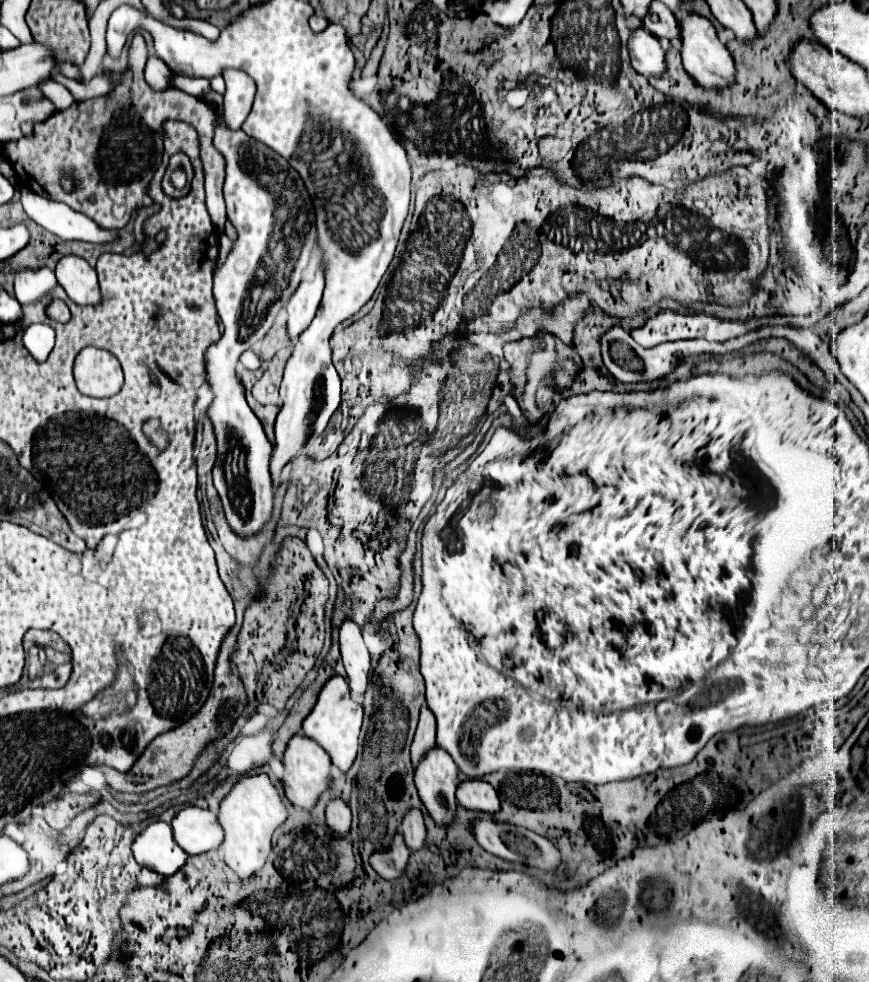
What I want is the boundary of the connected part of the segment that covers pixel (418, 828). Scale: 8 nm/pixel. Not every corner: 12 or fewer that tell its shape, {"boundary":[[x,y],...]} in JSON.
{"boundary":[[409,810],[401,822],[405,844],[419,850],[425,844],[421,810]]}

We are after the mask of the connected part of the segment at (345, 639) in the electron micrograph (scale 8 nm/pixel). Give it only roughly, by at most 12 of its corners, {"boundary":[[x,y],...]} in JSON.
{"boundary":[[353,620],[339,626],[339,650],[351,696],[361,702],[371,656]]}

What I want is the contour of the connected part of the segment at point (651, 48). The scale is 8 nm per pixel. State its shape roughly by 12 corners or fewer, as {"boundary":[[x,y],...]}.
{"boundary":[[645,28],[629,36],[631,66],[649,78],[665,72],[665,50]]}

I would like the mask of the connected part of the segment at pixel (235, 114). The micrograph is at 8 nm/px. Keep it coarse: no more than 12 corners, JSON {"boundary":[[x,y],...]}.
{"boundary":[[223,70],[225,122],[239,130],[255,84],[245,72]]}

